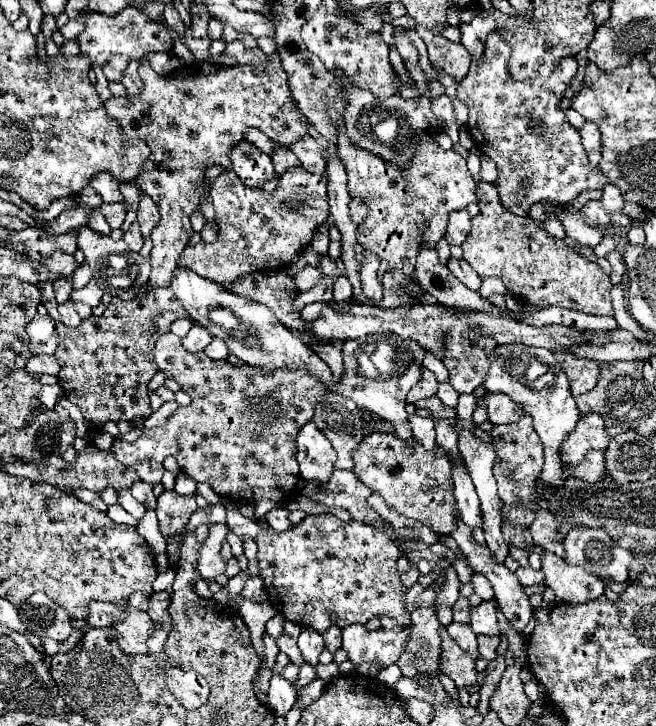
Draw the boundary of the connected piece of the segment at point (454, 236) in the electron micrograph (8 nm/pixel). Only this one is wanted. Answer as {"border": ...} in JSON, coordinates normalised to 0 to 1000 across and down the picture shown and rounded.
{"border":[[[700,289],[700,292],[688,292],[684,295],[684,309],[681,309],[681,333],[684,336],[706,336],[706,331],[712,328],[712,320],[718,317],[715,309],[718,298],[712,295],[712,289]]]}

